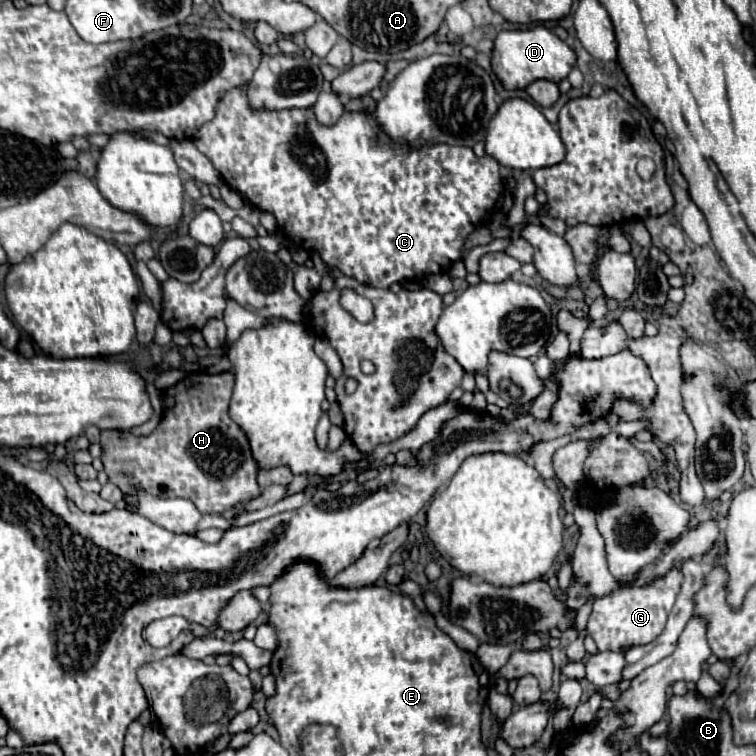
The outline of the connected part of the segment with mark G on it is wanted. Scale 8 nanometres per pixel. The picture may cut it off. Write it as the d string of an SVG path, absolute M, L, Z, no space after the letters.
M674 568L666 576L658 576L646 586L618 588L612 590L608 596L598 598L588 618L588 634L594 638L598 650L624 654L632 646L650 644L656 636L660 636L680 592L678 582L682 582L682 574L678 574L678 568Z

